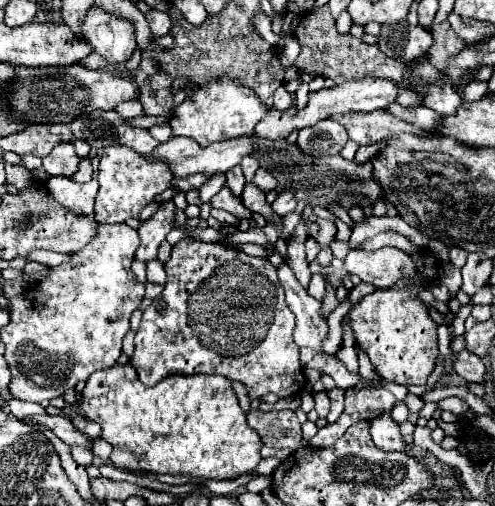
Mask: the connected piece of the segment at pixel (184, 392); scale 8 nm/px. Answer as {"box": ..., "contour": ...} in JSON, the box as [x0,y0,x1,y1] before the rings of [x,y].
{"box":[82,363,262,479],"contour":[[[130,363],[126,365],[114,365],[110,369],[102,369],[96,371],[94,375],[90,375],[90,379],[86,381],[86,387],[82,391],[82,413],[90,419],[96,421],[102,427],[102,439],[108,441],[114,449],[112,449],[112,465],[118,469],[126,469],[126,471],[134,471],[134,473],[170,473],[170,475],[190,475],[190,477],[198,477],[198,479],[236,479],[240,475],[244,475],[246,471],[254,469],[260,463],[260,447],[262,441],[258,439],[258,433],[254,429],[248,427],[246,423],[246,413],[242,411],[242,407],[238,405],[238,397],[234,393],[234,389],[230,387],[232,381],[226,377],[218,377],[218,375],[178,375],[178,377],[166,377],[162,379],[162,383],[154,385],[154,387],[146,387],[140,383],[134,367],[130,367]]]}

